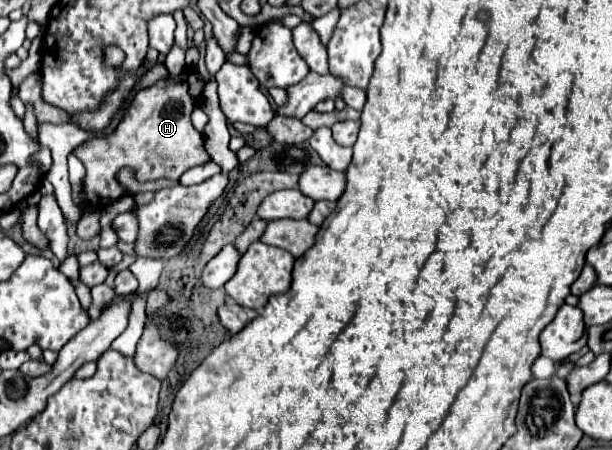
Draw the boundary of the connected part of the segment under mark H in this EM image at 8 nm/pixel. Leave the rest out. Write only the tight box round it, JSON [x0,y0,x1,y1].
[75,74,209,210]

